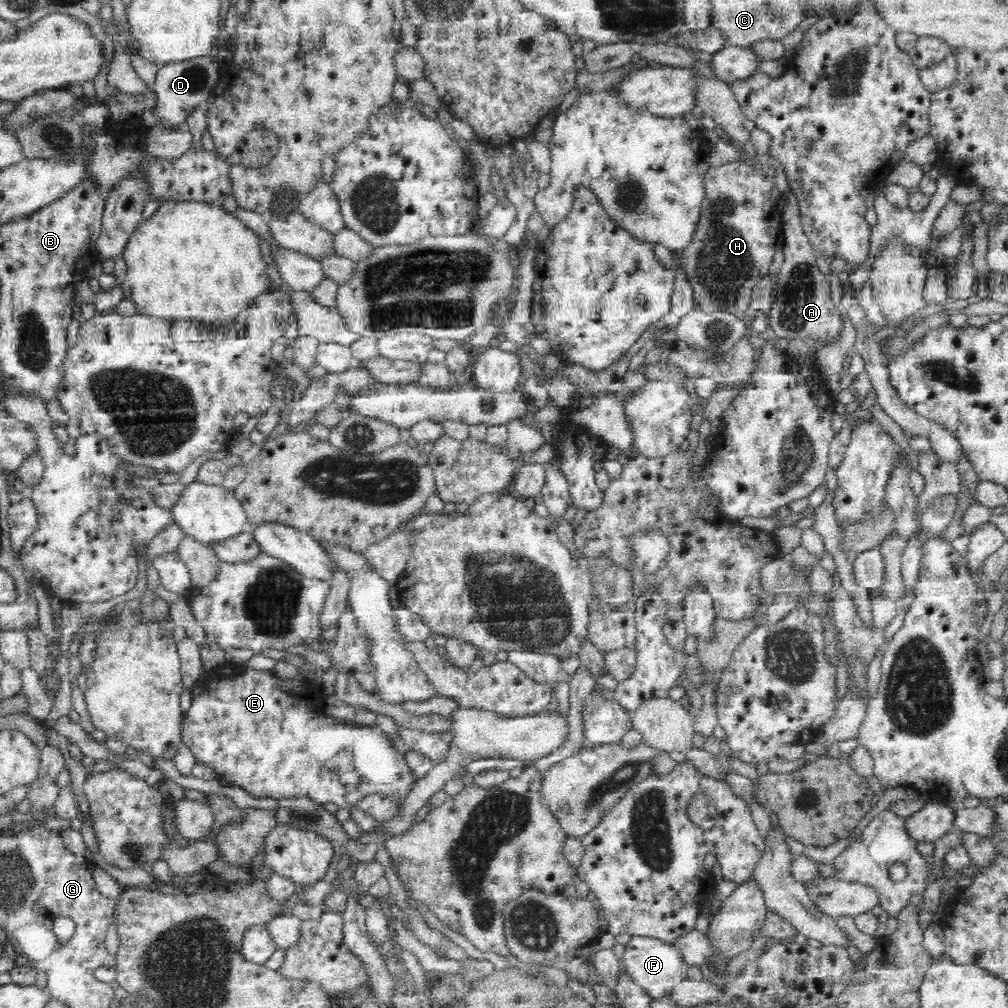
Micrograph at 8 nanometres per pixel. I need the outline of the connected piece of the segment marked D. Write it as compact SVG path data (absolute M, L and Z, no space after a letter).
M211 56L159 66L156 82L153 85L153 91L158 98L154 112L166 130L174 131L178 124L183 126L188 113L195 106L206 103L220 78L220 67L215 57Z

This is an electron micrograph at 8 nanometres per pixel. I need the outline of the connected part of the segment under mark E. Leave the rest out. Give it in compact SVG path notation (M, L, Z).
M233 663L220 664L204 673L202 683L196 693L194 693L192 704L186 712L186 720L182 722L181 740L192 750L198 762L209 766L213 776L244 789L255 798L284 799L294 798L294 796L306 796L320 804L333 802L340 808L356 805L360 800L372 794L384 794L385 796L404 799L412 790L417 779L412 774L412 770L408 768L408 764L406 764L402 748L396 750L396 746L392 744L388 733L376 726L348 726L328 716L324 710L324 702L326 702L324 698L327 696L328 694L324 692L321 678L307 678L304 675L302 681L295 678L284 680L274 676L271 671L250 670Z

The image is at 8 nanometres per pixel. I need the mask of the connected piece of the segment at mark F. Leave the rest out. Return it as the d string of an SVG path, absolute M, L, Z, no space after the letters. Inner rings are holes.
M633 936L625 946L623 961L623 972L626 972L635 984L644 988L652 999L672 994L679 982L687 979L685 960L681 950L660 939Z

